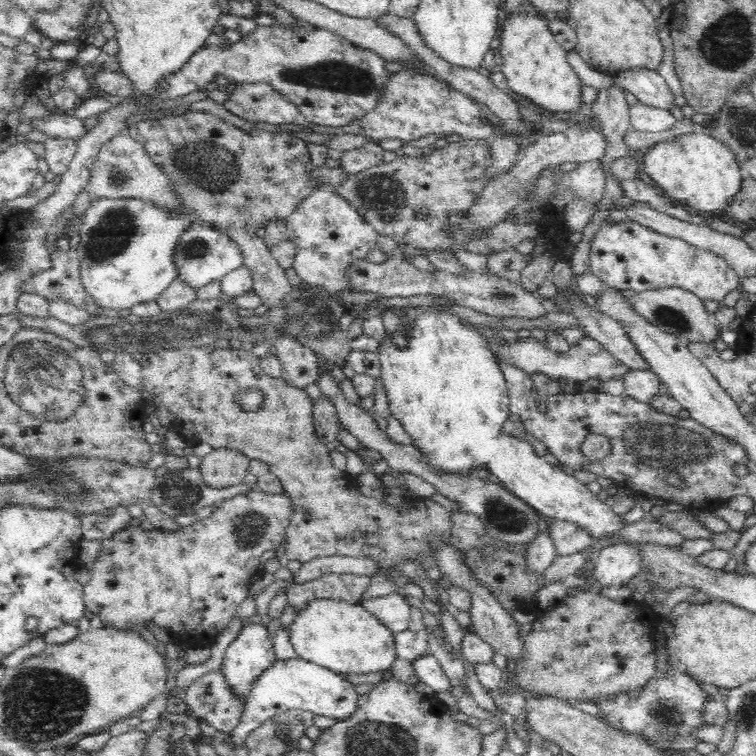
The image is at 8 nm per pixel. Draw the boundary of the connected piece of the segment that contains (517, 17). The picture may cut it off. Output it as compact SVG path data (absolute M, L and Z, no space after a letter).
M519 11L505 23L501 33L500 51L504 56L504 77L510 89L518 96L530 100L534 106L564 116L576 114L584 106L584 86L576 72L570 67L566 51L554 39L547 28L547 20L535 13Z

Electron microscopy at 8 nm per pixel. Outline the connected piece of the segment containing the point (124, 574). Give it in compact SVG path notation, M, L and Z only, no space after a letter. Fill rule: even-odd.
M285 490L280 494L248 491L246 495L222 498L218 505L210 518L184 526L182 532L164 534L156 528L145 530L140 526L126 526L101 542L90 571L91 580L84 585L84 599L87 609L96 614L102 626L136 635L142 626L146 630L158 626L184 648L189 645L212 646L215 638L228 628L236 608L249 597L250 587L264 576L262 555L284 544L290 522L296 516L292 495ZM114 568L119 568L119 573L115 573Z

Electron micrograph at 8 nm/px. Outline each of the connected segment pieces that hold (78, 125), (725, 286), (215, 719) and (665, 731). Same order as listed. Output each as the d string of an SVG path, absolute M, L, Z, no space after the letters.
M62 113L43 120L30 120L30 123L48 137L81 139L91 131L88 126L84 126L84 119Z
M627 219L612 225L604 222L600 235L592 239L590 258L589 270L605 284L619 290L641 293L663 287L682 287L696 293L702 300L722 302L739 284L736 271L715 252Z
M220 669L203 674L182 696L192 715L206 721L218 732L228 734L238 726L242 707L228 689Z
M672 669L663 678L650 680L643 689L633 691L612 701L602 702L598 707L604 713L604 719L616 728L623 728L634 734L643 734L649 742L669 750L694 749L692 730L701 722L701 709L708 700L705 693L694 682L692 676L686 676Z

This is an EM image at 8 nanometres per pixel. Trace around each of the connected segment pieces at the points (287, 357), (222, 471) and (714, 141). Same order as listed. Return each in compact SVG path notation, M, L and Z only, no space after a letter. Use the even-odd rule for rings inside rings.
M292 337L277 340L273 353L282 363L281 377L292 386L306 388L321 377L321 362L308 347L303 347Z
M214 449L201 458L199 469L210 488L227 490L240 484L248 473L249 458L234 449Z
M705 130L656 143L640 154L642 171L664 190L669 199L684 200L686 206L702 212L722 213L743 182L734 153L716 136Z

